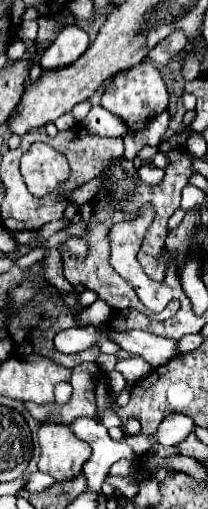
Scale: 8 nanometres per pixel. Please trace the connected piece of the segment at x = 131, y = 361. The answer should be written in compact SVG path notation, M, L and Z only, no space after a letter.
M129 357L129 359L123 359L117 363L115 367L125 379L129 385L137 383L139 379L145 379L149 375L149 363L145 359L139 359L139 357Z

